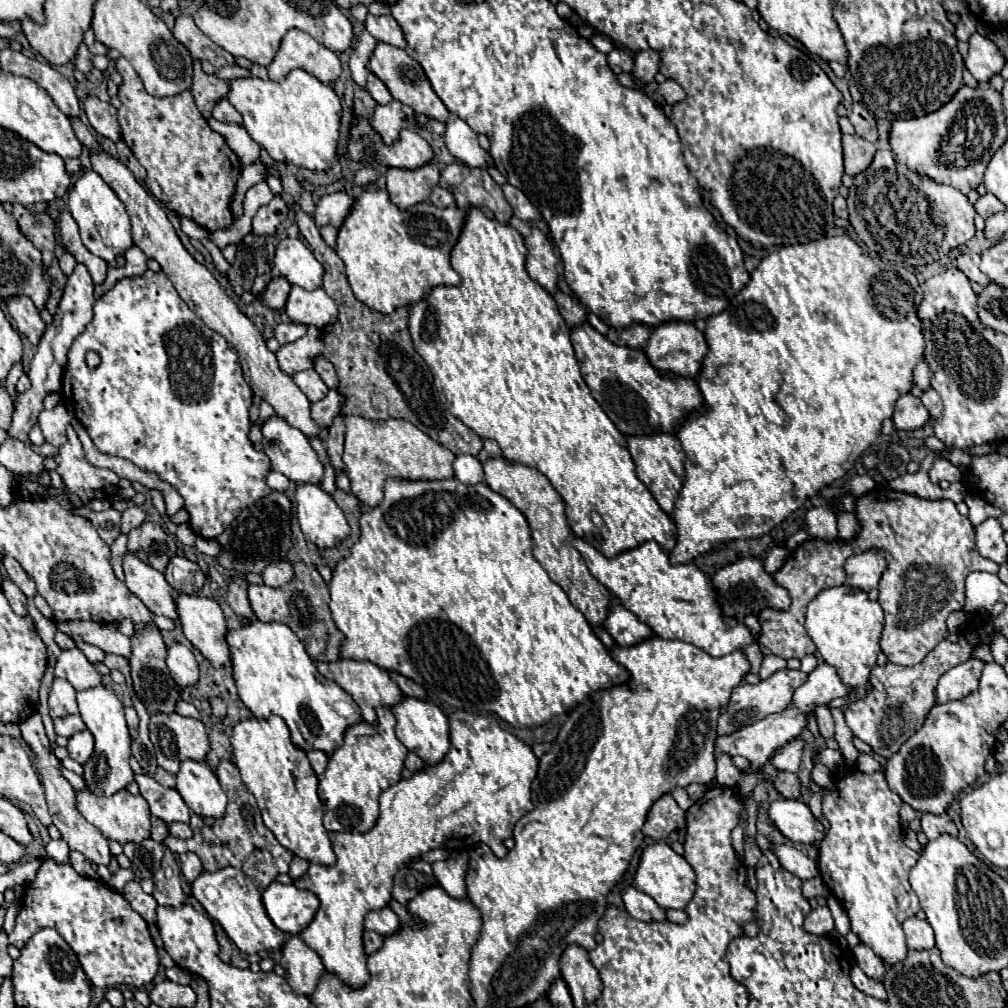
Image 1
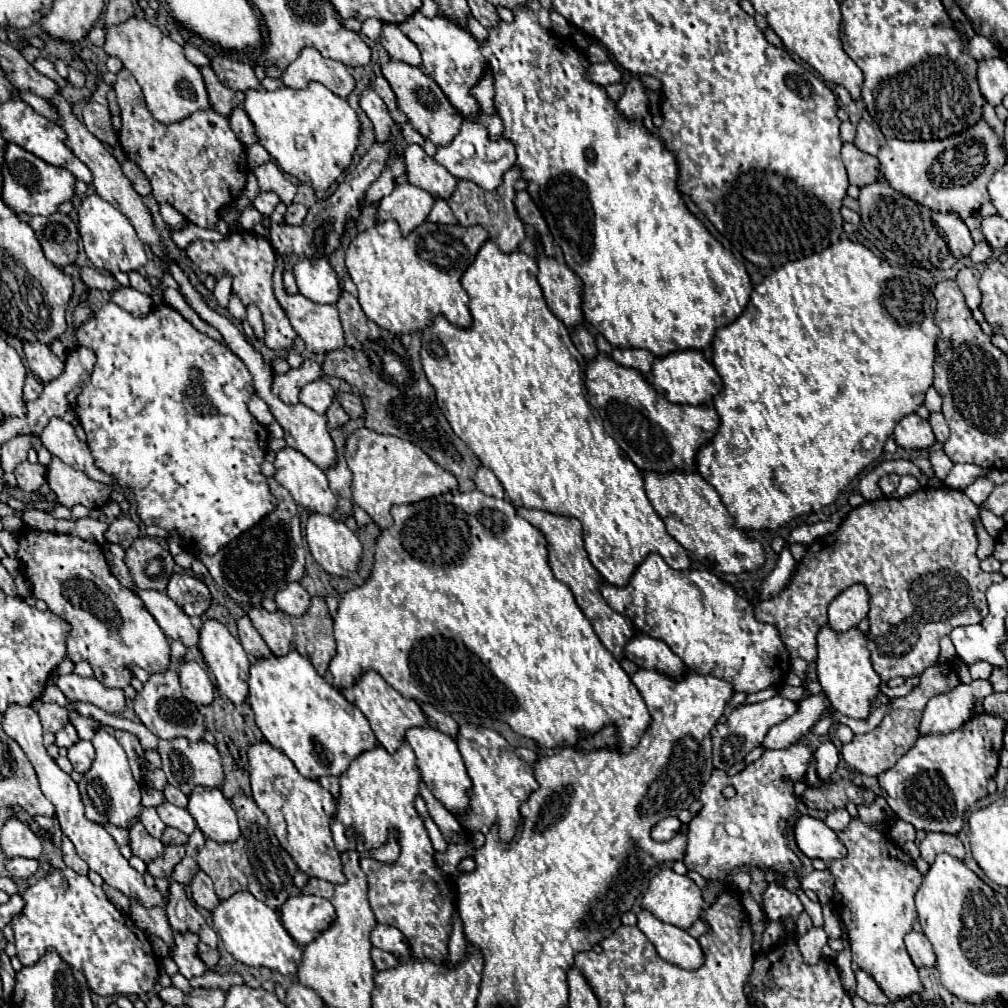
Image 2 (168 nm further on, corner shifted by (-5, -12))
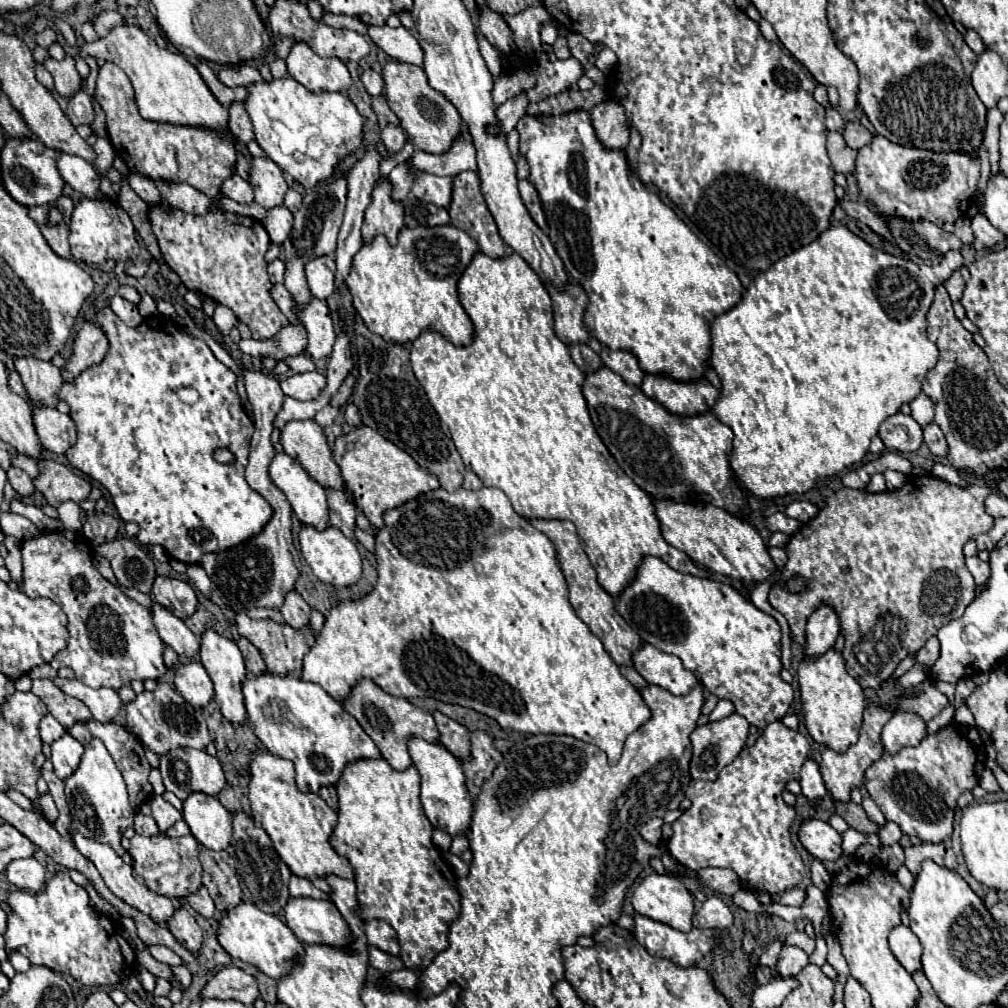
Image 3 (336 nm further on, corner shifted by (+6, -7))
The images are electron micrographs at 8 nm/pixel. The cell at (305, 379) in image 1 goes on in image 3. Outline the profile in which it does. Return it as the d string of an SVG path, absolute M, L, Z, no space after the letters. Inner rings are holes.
M312 371L312 373L298 373L298 375L292 375L288 379L284 379L280 383L282 391L294 399L300 399L300 401L310 401L310 399L316 399L320 395L320 391L326 387L326 377L318 371Z

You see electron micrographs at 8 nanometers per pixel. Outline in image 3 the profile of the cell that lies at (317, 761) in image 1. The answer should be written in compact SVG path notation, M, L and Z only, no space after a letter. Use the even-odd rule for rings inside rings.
M322 787L318 793L334 811L338 811L338 795L336 795L336 787Z

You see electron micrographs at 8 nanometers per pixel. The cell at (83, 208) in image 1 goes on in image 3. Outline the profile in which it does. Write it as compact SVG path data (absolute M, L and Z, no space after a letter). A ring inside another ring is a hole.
M82 199L72 213L70 223L70 249L76 261L88 265L102 265L104 261L132 261L136 259L136 231L126 211L108 199Z

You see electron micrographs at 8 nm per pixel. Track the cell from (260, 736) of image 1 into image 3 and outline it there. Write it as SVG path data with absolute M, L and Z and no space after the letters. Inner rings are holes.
M260 751L252 759L250 775L252 777L250 777L250 785L248 785L248 789L250 789L248 799L250 799L250 807L252 807L252 817L254 817L256 825L260 825L268 833L276 853L290 867L290 871L298 877L304 877L304 879L326 877L326 875L338 875L344 879L354 879L354 869L348 863L348 859L338 855L330 845L330 835L332 835L332 829L336 827L338 815L320 799L320 795L298 791L298 787L294 783L294 763L280 759L268 751Z

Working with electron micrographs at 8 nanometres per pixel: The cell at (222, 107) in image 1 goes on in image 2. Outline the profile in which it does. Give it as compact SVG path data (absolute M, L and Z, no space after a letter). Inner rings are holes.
M237 106L237 108L231 112L229 120L231 120L231 130L237 134L237 138L239 138L245 146L249 146L249 144L257 142L253 122L249 120L249 116L245 114L245 110L243 110L241 106Z

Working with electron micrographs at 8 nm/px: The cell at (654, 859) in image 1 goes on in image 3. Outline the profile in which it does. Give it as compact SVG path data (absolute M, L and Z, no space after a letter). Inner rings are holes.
M648 875L636 887L632 905L636 913L664 923L678 931L692 931L694 903L680 877L674 875Z

